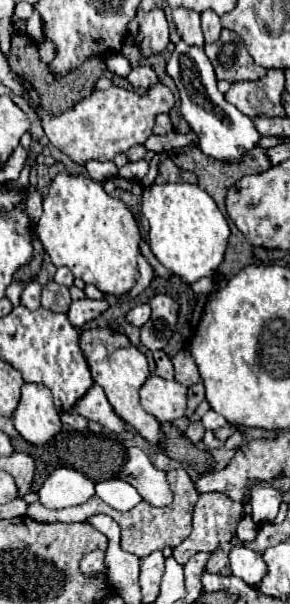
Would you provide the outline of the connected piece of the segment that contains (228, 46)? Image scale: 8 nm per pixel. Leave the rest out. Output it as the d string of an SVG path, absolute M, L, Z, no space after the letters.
M222 29L218 41L204 45L204 53L214 65L216 77L226 79L230 83L236 81L254 81L264 77L264 67L256 65L250 57L246 45L238 35L230 29Z

